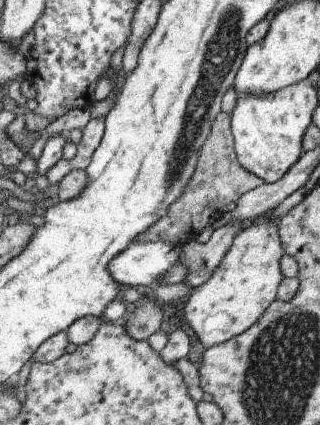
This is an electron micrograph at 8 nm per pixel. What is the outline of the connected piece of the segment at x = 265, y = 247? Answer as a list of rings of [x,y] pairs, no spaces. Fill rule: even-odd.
[[[264,214],[252,221],[249,227],[241,229],[234,236],[230,249],[222,258],[212,277],[191,291],[188,303],[178,315],[182,321],[190,324],[206,349],[244,333],[253,323],[256,323],[270,304],[277,299],[279,285],[286,278],[281,272],[281,257],[285,254],[285,247],[279,234],[279,220],[268,219]]]

